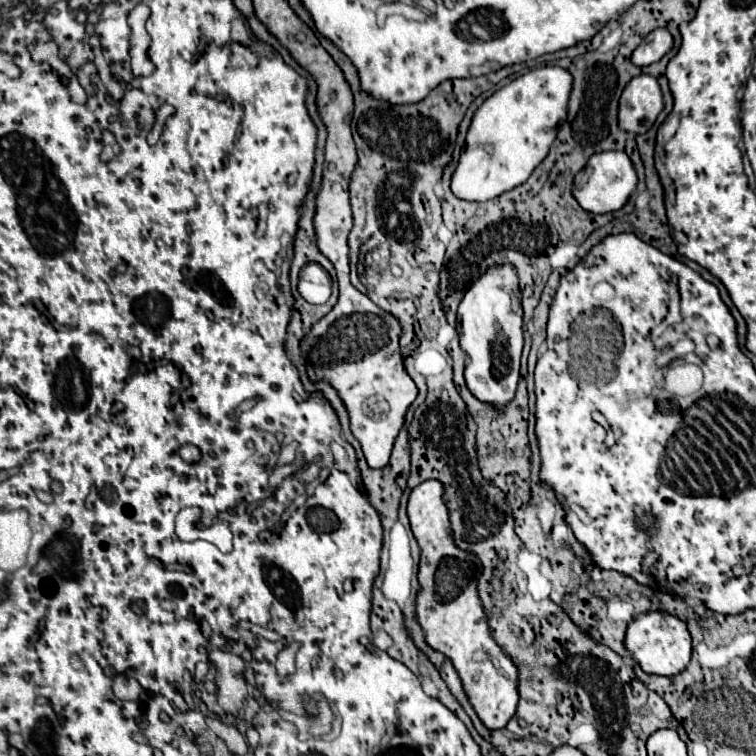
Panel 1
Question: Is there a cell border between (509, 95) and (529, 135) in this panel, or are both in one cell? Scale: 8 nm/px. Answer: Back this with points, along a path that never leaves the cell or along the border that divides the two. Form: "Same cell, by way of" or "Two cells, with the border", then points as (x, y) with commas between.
Same cell, by way of (522, 110), (531, 112)

